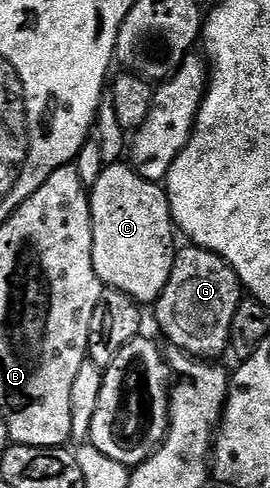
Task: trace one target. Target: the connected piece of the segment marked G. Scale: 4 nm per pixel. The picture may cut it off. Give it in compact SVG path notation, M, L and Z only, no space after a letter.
M186 246L176 250L169 281L153 304L155 319L174 350L200 361L215 361L231 342L233 313L237 313L241 284L237 273L217 253Z

